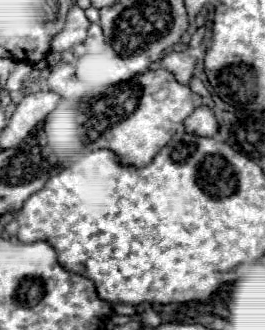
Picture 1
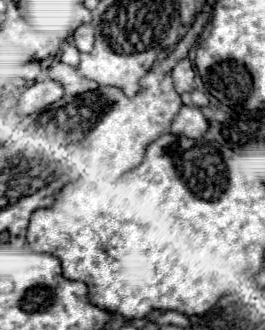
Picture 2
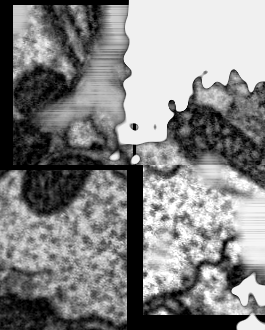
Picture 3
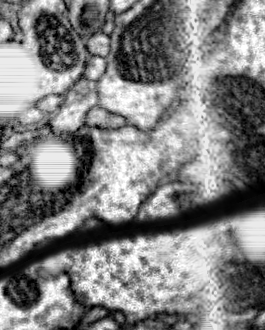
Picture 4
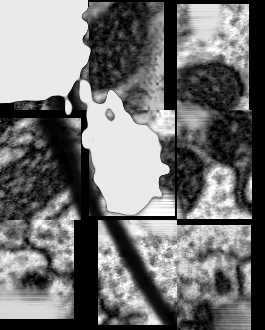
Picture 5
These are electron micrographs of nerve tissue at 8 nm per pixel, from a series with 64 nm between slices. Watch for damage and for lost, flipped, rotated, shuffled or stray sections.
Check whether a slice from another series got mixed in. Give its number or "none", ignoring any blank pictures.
none

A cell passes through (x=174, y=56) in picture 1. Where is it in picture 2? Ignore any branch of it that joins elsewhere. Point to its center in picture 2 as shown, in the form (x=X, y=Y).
(x=183, y=75)

